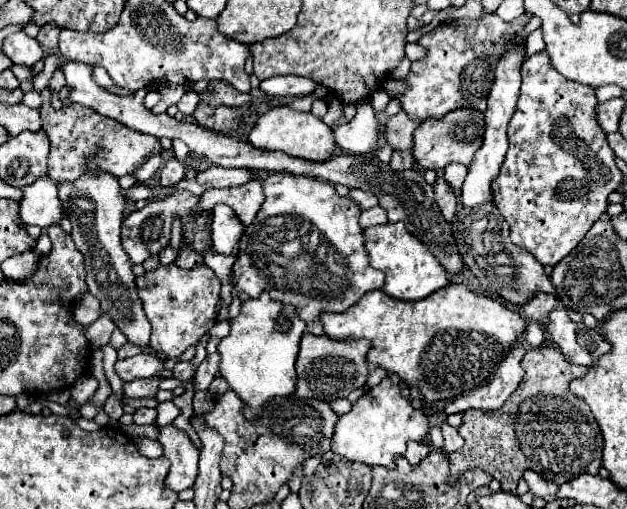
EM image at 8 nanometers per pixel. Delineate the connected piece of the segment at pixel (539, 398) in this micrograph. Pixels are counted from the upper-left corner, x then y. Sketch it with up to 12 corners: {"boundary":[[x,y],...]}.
{"boundary":[[524,354],[500,412],[464,412],[452,480],[482,468],[516,492],[602,466],[600,428],[568,390],[588,368]]}

